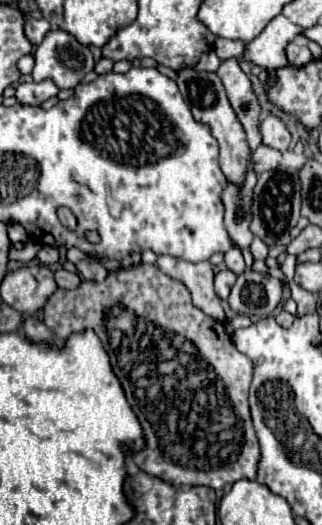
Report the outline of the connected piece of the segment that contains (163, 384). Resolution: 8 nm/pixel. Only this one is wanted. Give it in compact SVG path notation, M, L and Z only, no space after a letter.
M146 263L118 269L102 283L82 281L76 289L58 289L52 293L44 305L44 325L48 325L60 341L66 341L68 333L84 329L94 329L102 339L112 369L146 435L146 451L132 455L134 463L144 473L174 487L204 485L214 491L232 487L242 479L256 479L260 443L252 427L248 403L254 363L236 349L230 335L216 319L192 305L192 295L182 281L162 273L156 265Z

